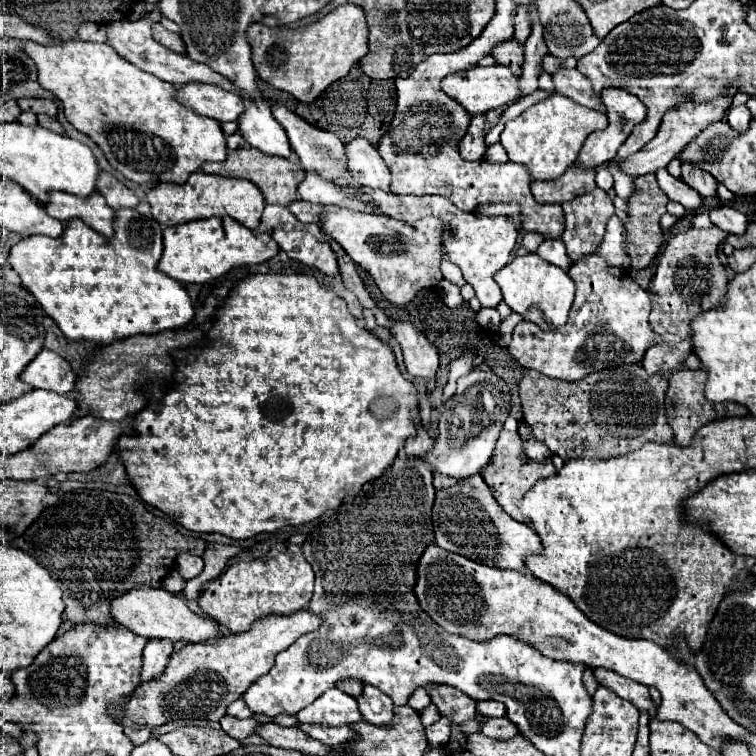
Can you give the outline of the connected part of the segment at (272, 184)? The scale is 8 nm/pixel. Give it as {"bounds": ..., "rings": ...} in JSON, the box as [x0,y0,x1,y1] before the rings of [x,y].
{"bounds":[202,148,306,206],"rings":[[[256,148],[230,150],[224,162],[220,162],[220,164],[204,164],[202,172],[226,176],[226,178],[244,178],[244,180],[250,180],[250,182],[254,182],[262,190],[264,200],[268,204],[282,204],[282,206],[288,206],[290,202],[298,200],[296,188],[306,178],[306,172],[302,170],[300,162],[286,160],[286,158],[280,158],[280,156],[266,156],[266,154],[258,152]]]}

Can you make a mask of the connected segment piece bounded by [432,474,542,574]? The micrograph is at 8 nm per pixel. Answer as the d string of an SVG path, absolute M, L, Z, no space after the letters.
M480 474L464 482L458 482L456 486L448 490L436 492L436 500L432 508L432 522L434 522L436 546L448 552L458 552L486 566L530 574L526 568L526 556L542 554L542 542L538 534L534 534L532 528L516 522L498 506L498 502L494 500L490 488L486 486Z

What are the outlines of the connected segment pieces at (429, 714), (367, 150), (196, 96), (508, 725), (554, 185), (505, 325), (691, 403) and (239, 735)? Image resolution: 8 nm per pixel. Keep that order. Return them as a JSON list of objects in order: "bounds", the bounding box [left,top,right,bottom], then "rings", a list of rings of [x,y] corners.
[{"bounds":[420,704,440,726],"rings":[[[434,704],[426,706],[426,708],[420,712],[420,720],[422,720],[422,724],[424,724],[424,726],[434,724],[438,718],[440,718],[440,714],[438,714],[438,708],[436,708]]]},{"bounds":[346,138,390,190],"rings":[[[354,138],[354,142],[346,144],[346,154],[348,154],[346,166],[360,184],[388,190],[390,170],[370,142],[366,142],[364,138]]]},{"bounds":[178,84,244,122],"rings":[[[186,84],[178,88],[178,102],[190,106],[202,116],[210,116],[216,122],[238,122],[244,112],[244,100],[238,94],[220,90],[208,84]]]},{"bounds":[482,716,518,740],"rings":[[[506,716],[488,718],[482,724],[482,734],[490,736],[490,738],[496,738],[496,740],[508,740],[508,738],[514,738],[518,734],[518,728]]]},{"bounds":[532,166,596,204],"rings":[[[568,166],[568,170],[550,182],[532,182],[532,196],[540,204],[562,204],[580,194],[586,194],[596,188],[594,182],[596,168],[582,168],[582,166]]]},{"bounds":[498,312,523,337],"rings":[[[512,312],[507,319],[501,322],[498,332],[502,336],[509,337],[512,334],[516,324],[522,320],[523,319],[520,314]]]},{"bounds":[666,368,748,446],"rings":[[[682,368],[678,372],[674,372],[670,376],[670,386],[666,392],[666,416],[668,416],[668,424],[674,430],[674,442],[678,446],[690,446],[694,434],[698,428],[702,428],[704,424],[712,422],[712,420],[722,420],[722,418],[730,418],[730,416],[746,416],[748,408],[742,404],[734,404],[734,402],[710,402],[704,396],[704,384],[706,384],[706,370],[690,370],[690,368]]]},{"bounds":[220,716,258,740],"rings":[[[224,716],[224,718],[220,720],[220,726],[222,726],[222,730],[226,730],[232,738],[244,740],[244,738],[248,738],[250,734],[256,732],[258,722],[256,722],[254,718],[240,720],[240,718],[232,718],[232,716]]]}]

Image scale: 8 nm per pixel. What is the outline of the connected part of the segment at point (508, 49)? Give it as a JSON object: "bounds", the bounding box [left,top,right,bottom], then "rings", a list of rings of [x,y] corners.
{"bounds":[492,40,524,74],"rings":[[[516,40],[498,44],[492,54],[496,56],[498,64],[512,66],[512,70],[514,70],[516,74],[520,74],[520,66],[522,66],[522,62],[524,62],[524,46],[516,44]]]}

